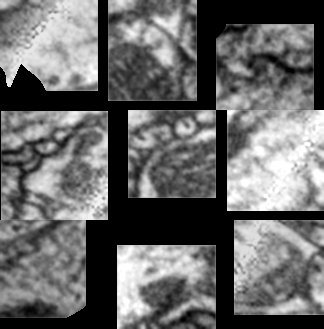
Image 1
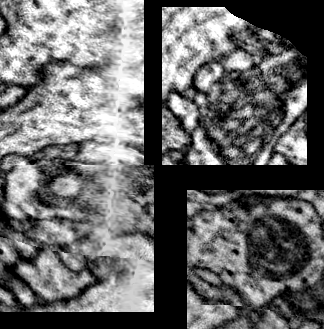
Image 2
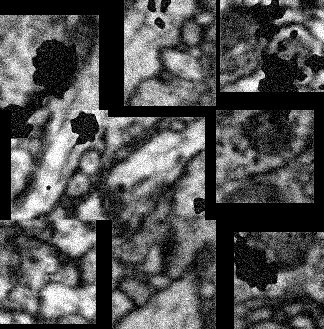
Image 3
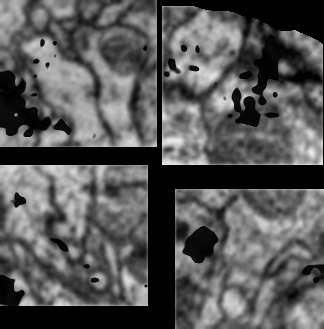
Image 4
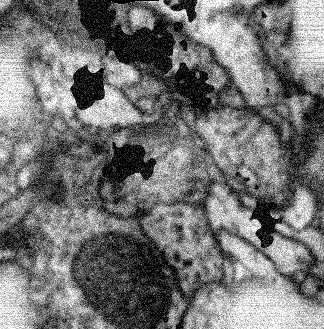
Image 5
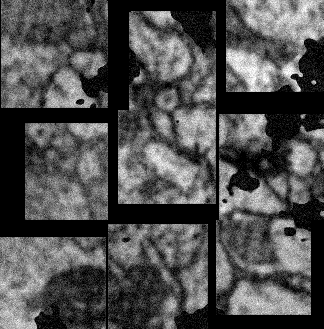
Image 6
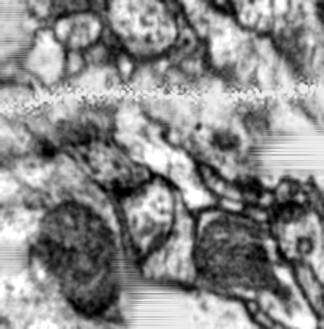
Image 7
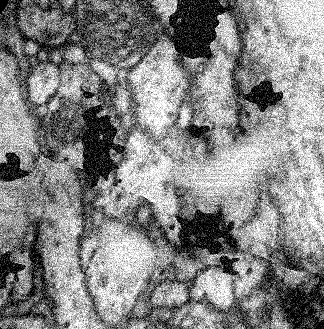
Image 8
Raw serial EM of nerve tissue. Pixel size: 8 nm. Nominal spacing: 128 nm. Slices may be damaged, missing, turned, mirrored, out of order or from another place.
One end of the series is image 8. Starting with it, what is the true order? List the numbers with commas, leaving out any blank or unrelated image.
8, 7, 6, 5, 4, 3, 2, 1

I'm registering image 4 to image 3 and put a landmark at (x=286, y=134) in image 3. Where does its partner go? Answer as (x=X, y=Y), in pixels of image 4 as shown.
(x=184, y=101)

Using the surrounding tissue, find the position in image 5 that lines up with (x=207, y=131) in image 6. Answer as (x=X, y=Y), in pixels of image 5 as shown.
(x=240, y=154)

